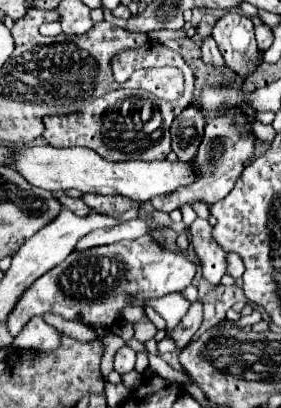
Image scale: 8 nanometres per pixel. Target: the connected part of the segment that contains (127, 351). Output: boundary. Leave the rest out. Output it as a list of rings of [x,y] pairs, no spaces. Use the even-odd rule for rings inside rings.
[[[123,346],[115,354],[115,372],[125,374],[135,368],[135,352],[129,346]]]

